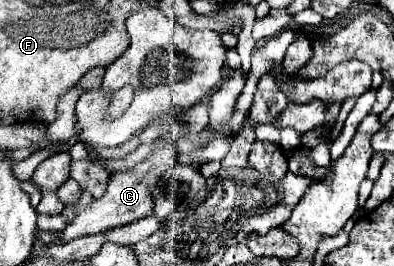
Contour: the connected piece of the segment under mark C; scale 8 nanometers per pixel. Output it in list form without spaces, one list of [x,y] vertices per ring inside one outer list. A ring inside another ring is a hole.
[[[160,142],[158,148],[154,150],[154,154],[152,154],[150,158],[146,158],[146,160],[140,162],[140,164],[136,164],[136,174],[118,172],[118,174],[110,176],[110,182],[108,182],[108,188],[106,188],[104,196],[94,198],[86,208],[82,208],[82,210],[64,226],[64,230],[54,232],[54,242],[56,242],[56,240],[60,240],[60,242],[70,242],[70,240],[80,238],[80,236],[100,234],[100,232],[106,232],[106,230],[112,230],[112,228],[118,228],[118,226],[126,226],[126,224],[130,224],[130,222],[136,222],[136,220],[148,216],[148,214],[152,212],[152,208],[154,208],[150,190],[152,190],[152,186],[156,184],[156,180],[158,180],[162,174],[166,174],[168,170],[174,168],[176,156],[178,156],[178,148],[174,146],[174,142]]]

